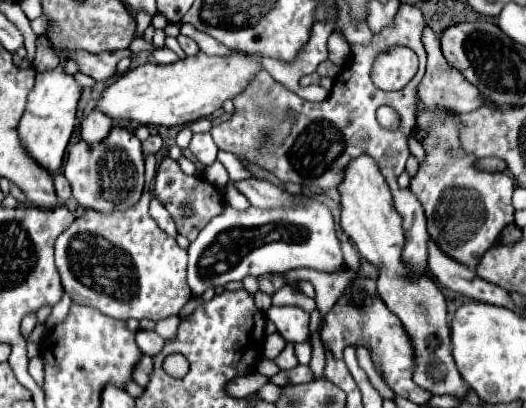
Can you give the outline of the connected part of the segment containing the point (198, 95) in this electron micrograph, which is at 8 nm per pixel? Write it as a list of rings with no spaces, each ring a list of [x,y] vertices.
[[[202,51],[172,65],[140,65],[120,75],[102,91],[96,109],[114,121],[136,121],[140,125],[176,127],[214,115],[226,99],[238,95],[248,81],[262,71],[256,59],[234,53],[230,57],[210,57]]]

